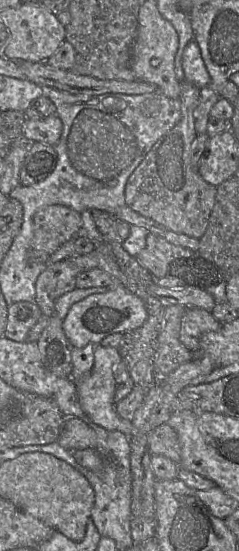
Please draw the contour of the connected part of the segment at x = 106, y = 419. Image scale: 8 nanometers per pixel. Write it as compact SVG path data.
M100 343L97 344L94 353L94 365L87 375L77 380L76 387L80 405L94 423L109 431L120 431L130 437L133 431L132 421L121 418L115 410L113 372L120 361L122 361L122 357L118 347L105 347Z

